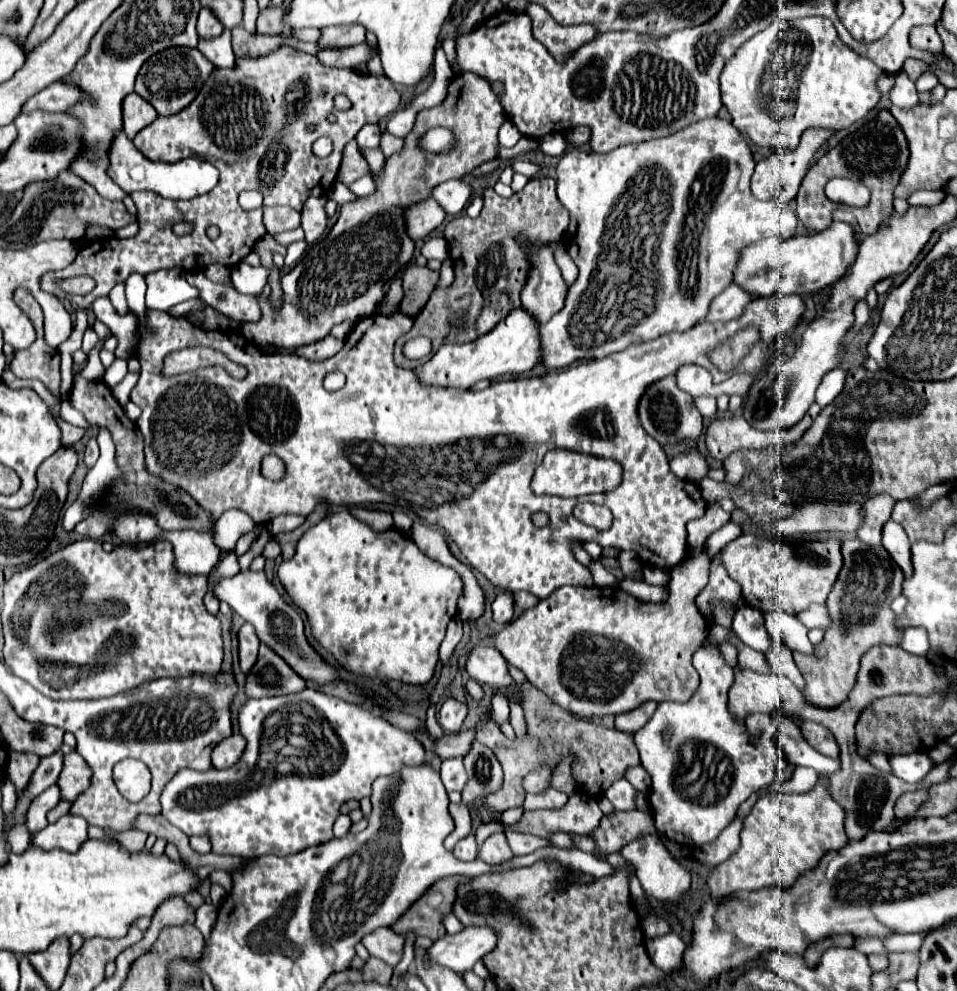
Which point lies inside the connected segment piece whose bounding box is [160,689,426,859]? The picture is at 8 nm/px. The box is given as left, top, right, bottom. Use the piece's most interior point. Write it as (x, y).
(284, 794)

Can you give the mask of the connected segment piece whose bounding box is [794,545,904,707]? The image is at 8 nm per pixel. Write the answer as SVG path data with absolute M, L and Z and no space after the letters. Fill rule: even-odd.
M844 545L842 553L844 565L826 601L832 625L826 629L822 643L816 647L816 657L794 651L794 661L808 683L804 695L818 707L838 707L846 699L850 685L856 681L860 659L870 647L880 643L898 645L904 637L904 631L898 629L896 615L890 609L890 603L902 593L902 569L884 549L852 551L852 545ZM890 593L894 593L894 597Z

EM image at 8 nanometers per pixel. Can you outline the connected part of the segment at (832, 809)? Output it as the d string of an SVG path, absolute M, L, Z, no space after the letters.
M818 775L818 781L808 793L772 793L756 801L750 815L744 819L740 833L740 849L726 863L718 865L708 885L714 897L724 897L734 891L760 887L790 887L798 875L818 865L830 849L842 849L848 843L844 833L844 811L830 797L828 775Z

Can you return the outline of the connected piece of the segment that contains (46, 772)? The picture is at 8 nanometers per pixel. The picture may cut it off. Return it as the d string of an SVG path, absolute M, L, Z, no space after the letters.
M56 751L56 753L48 755L48 757L42 757L38 769L32 775L30 785L22 793L18 793L18 807L14 811L14 817L6 817L6 829L12 825L12 821L24 823L24 815L26 815L26 809L28 809L30 801L58 781L62 765L64 765L62 751Z

